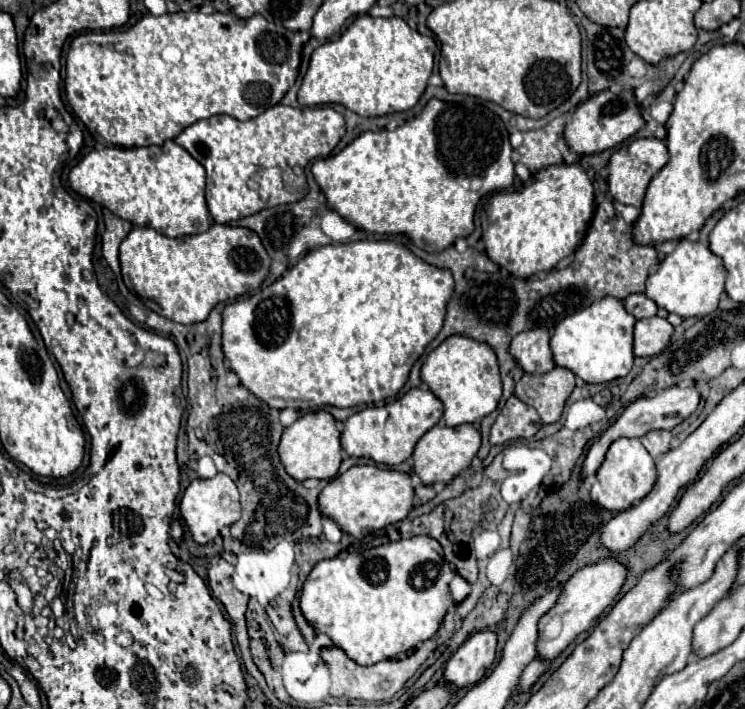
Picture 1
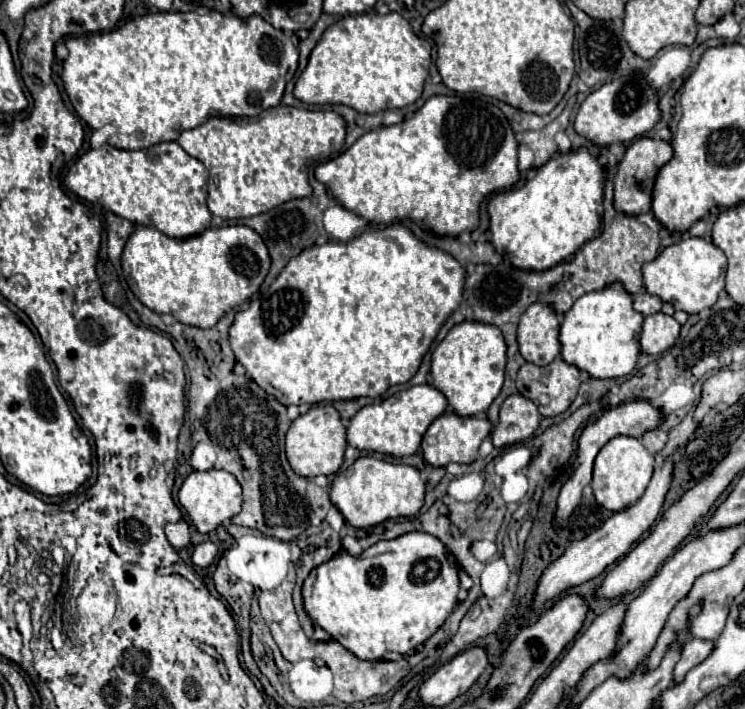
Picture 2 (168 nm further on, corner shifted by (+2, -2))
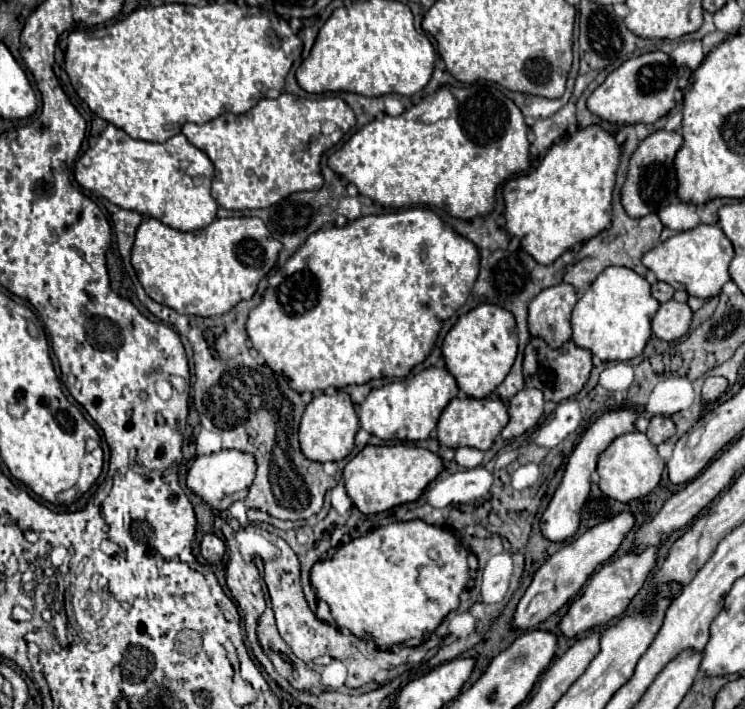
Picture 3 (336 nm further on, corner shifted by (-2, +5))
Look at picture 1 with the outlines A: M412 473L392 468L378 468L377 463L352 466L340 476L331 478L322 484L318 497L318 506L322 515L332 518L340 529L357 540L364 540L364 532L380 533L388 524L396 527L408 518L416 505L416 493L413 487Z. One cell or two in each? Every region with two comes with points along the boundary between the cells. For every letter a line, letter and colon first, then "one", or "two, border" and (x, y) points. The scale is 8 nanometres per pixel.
A: one

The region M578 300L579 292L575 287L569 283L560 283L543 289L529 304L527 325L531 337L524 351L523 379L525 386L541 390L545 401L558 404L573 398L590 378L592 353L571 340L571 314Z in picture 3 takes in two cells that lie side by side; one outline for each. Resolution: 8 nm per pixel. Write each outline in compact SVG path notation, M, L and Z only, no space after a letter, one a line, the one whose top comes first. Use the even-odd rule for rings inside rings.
M569 283L543 289L529 304L527 325L531 336L545 340L552 348L571 341L571 314L579 292Z
M531 336L527 344L522 363L525 386L541 390L545 401L557 404L580 393L593 368L590 350L578 347L573 340L566 341L558 348L552 348L538 336Z

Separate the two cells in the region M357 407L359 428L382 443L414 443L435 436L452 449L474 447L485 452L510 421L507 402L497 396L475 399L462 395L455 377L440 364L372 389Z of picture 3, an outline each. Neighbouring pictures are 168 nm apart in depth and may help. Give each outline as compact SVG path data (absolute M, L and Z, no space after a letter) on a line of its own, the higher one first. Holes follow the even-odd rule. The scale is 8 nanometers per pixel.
M440 364L426 367L412 377L393 379L380 389L372 389L357 406L359 428L365 429L382 443L414 443L436 437L443 409L460 394L456 379L448 369Z
M460 394L443 409L437 424L436 438L441 445L452 447L452 449L474 447L485 452L492 448L494 439L508 425L509 421L507 402L502 401L497 396L475 399L475 397Z

